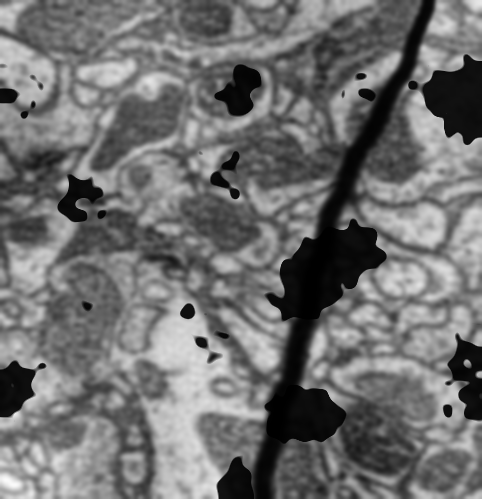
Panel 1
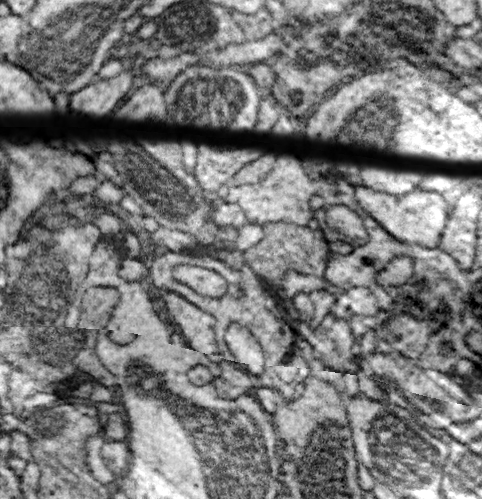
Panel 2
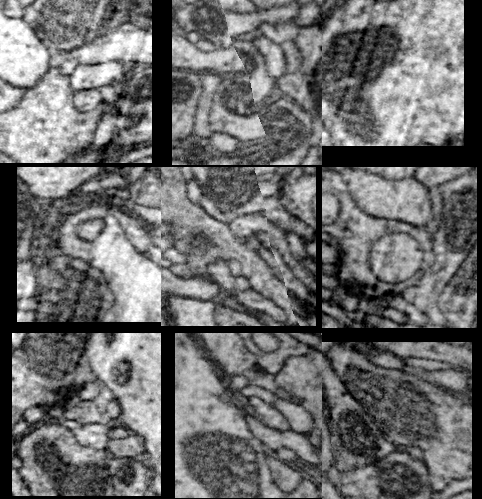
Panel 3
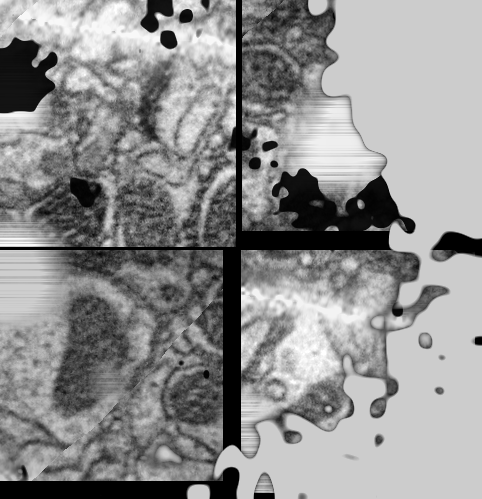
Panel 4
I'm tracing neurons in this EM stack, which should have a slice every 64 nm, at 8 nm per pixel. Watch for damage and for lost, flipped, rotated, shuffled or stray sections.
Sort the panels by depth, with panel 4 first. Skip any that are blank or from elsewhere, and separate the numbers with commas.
4, 2, 1, 3

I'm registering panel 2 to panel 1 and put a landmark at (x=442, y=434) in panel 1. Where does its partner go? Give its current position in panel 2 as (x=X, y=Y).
(x=461, y=438)

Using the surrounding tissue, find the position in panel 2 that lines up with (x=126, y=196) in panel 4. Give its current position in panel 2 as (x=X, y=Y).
(x=347, y=429)

